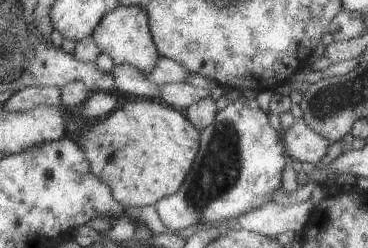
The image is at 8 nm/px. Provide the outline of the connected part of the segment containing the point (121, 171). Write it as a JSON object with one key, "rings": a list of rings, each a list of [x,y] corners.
{"rings":[[[134,99],[94,123],[88,132],[72,137],[89,162],[90,174],[108,185],[113,199],[126,209],[155,206],[160,199],[176,193],[192,168],[200,135],[176,108]]]}

